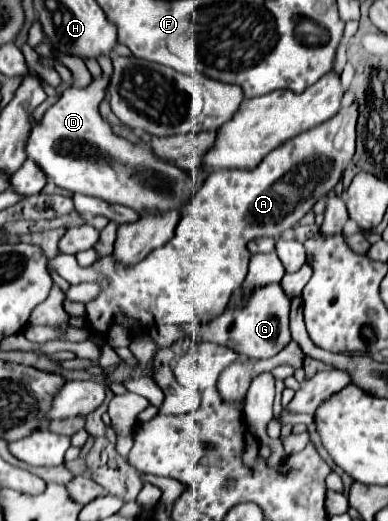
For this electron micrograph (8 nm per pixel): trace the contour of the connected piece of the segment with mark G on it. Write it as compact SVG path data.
M279 283L255 289L251 295L245 297L245 303L239 303L237 309L227 309L211 325L201 327L201 331L197 329L195 335L199 337L199 341L211 341L229 347L237 355L247 359L269 359L277 355L291 341L289 299Z

